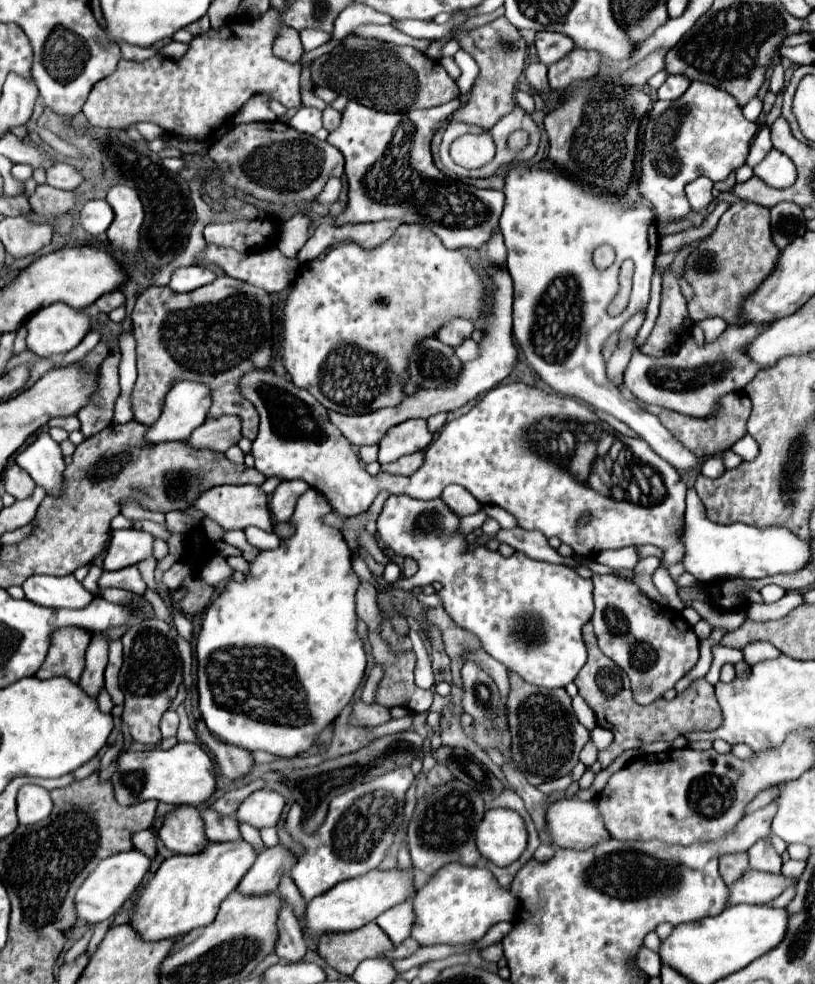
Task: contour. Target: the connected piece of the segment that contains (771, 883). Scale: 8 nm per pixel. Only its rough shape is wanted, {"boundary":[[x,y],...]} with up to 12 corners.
{"boundary":[[749,869],[729,891],[729,905],[765,905],[797,877]]}

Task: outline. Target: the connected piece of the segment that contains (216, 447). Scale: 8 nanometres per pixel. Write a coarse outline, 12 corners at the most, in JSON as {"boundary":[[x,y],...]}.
{"boundary":[[241,417],[207,419],[189,443],[227,451],[241,439]]}

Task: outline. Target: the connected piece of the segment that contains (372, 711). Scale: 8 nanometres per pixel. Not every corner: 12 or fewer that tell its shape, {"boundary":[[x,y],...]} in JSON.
{"boundary":[[353,705],[351,723],[375,727],[389,721],[389,709],[367,705]]}

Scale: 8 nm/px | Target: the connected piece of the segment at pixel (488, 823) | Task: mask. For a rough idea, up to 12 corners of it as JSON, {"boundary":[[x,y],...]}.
{"boundary":[[491,809],[477,827],[483,859],[505,867],[527,847],[523,817]]}

